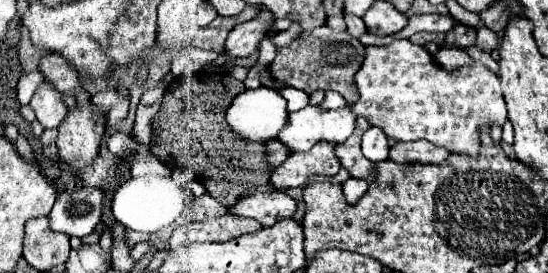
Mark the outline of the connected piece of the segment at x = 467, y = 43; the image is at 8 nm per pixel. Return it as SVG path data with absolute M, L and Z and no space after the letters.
M458 23L450 33L446 33L446 41L442 47L456 47L456 49L468 49L476 41L476 29Z

